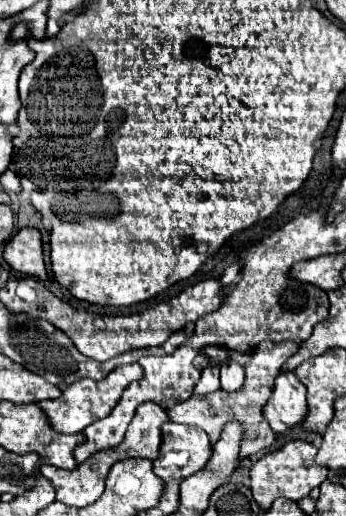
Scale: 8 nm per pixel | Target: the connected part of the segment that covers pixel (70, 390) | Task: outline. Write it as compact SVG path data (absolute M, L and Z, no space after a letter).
M138 362L136 364L124 364L124 366L114 368L100 382L78 380L78 382L72 382L72 384L64 384L64 386L60 386L60 390L62 390L60 398L44 400L38 406L46 412L50 424L52 424L52 428L56 432L60 432L60 434L76 434L76 432L82 432L92 422L108 416L114 410L116 402L120 400L120 394L124 392L124 388L128 388L128 384L132 384L136 380L142 380L142 378L144 378L144 370L142 370L142 366Z

